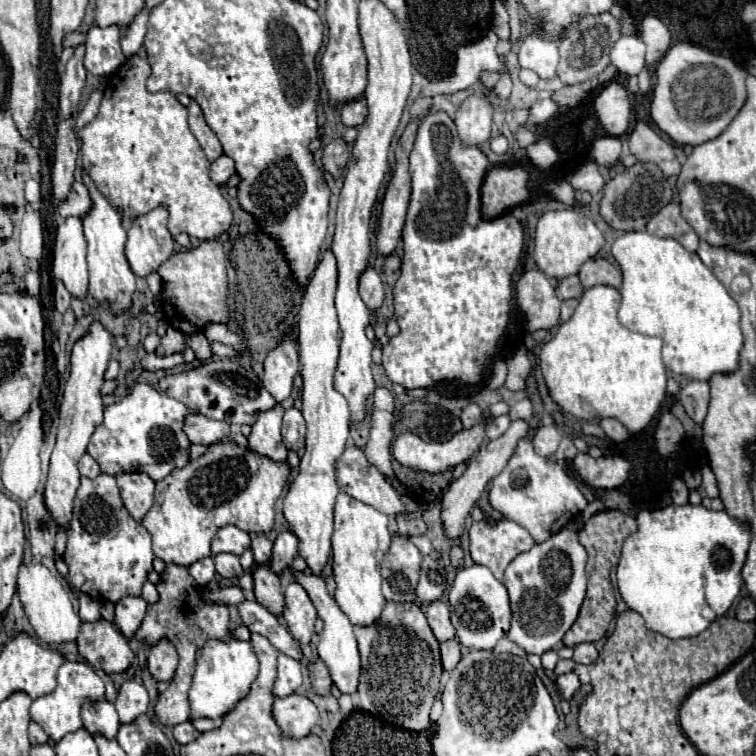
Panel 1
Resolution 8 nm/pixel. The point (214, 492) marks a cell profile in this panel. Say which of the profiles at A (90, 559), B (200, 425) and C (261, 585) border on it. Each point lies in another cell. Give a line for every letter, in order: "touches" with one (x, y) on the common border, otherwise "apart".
A: touches (150, 536)
B: touches (217, 442)
C: apart

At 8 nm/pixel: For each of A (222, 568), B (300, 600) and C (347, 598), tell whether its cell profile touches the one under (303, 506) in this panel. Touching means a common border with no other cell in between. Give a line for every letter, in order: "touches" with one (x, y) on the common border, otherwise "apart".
A: apart
B: apart
C: touches (333, 523)

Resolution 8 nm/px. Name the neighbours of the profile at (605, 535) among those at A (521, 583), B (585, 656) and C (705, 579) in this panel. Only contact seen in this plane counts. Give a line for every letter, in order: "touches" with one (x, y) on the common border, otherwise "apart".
A: touches (586, 549)
B: touches (585, 642)
C: touches (624, 541)

